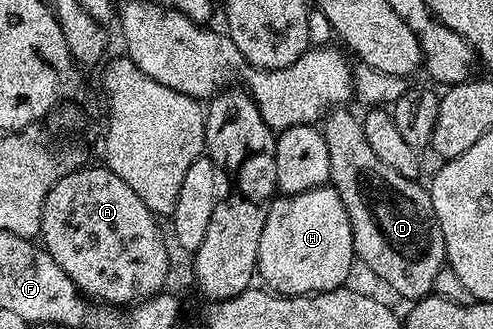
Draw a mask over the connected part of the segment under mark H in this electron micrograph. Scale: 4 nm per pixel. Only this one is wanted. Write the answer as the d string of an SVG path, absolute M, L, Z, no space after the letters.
M326 184L318 186L315 190L305 190L302 194L286 194L277 196L274 202L268 203L269 211L267 212L267 224L263 224L263 236L259 236L259 256L257 257L257 274L259 275L266 287L274 295L277 296L312 296L314 294L322 294L325 290L340 290L346 285L345 282L349 278L349 273L353 270L353 262L355 266L355 255L353 253L353 233L351 232L351 224L347 216L347 210L343 208L343 200L339 200L336 190L332 185Z

